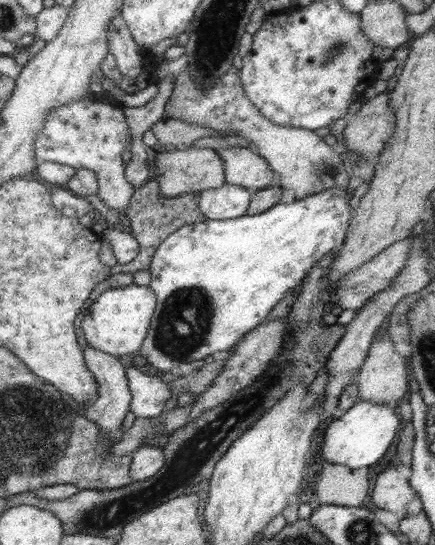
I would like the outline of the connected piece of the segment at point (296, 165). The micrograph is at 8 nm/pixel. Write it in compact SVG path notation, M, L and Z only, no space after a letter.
M234 67L212 88L200 88L199 84L191 79L188 71L180 73L173 85L166 118L202 126L212 135L223 131L224 135L242 136L250 140L248 148L258 152L270 164L276 174L276 184L282 189L294 191L295 199L304 199L335 188L348 188L348 165L342 163L340 153L330 149L314 131L284 127L283 124L264 117L251 103L247 89L243 87L240 71Z

